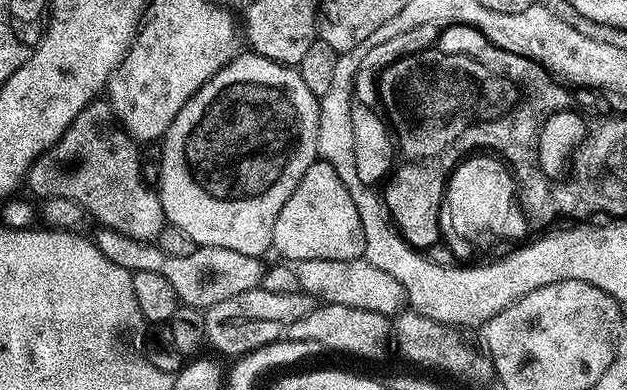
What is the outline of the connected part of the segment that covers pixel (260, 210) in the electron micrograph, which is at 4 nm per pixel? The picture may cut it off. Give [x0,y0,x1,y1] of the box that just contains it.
[158,53,320,256]

